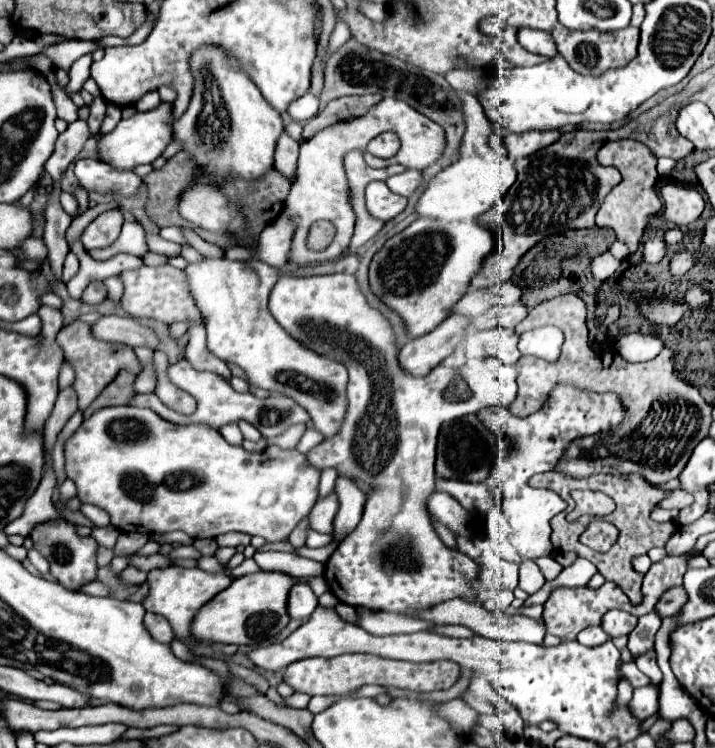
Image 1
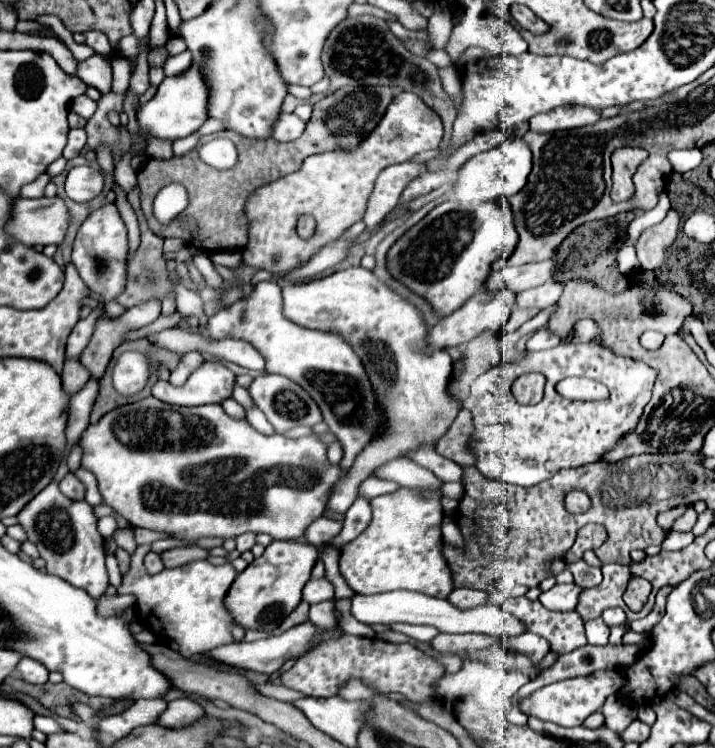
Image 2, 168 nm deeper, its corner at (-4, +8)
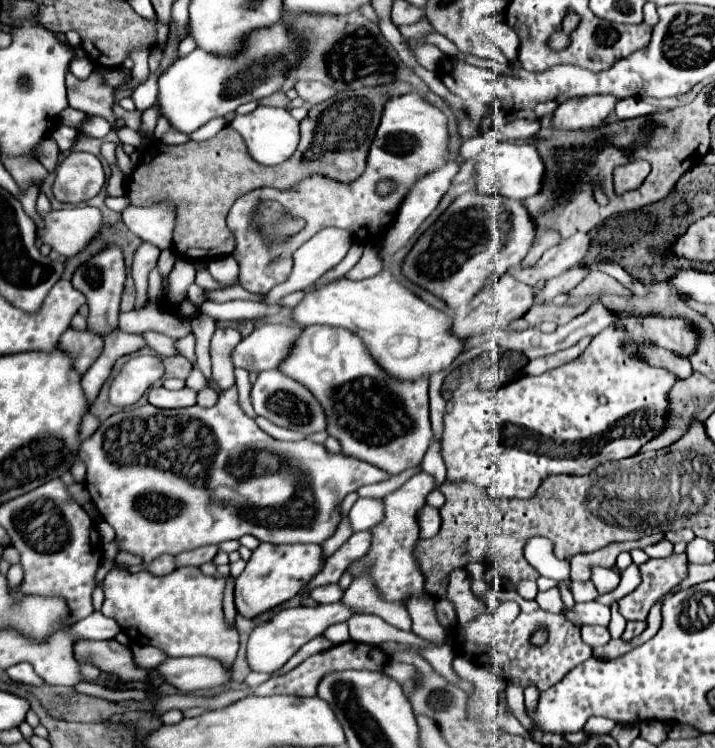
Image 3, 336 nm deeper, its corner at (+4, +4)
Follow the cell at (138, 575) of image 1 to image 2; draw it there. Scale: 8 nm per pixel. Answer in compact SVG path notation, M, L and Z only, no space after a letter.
M149 552L149 554L145 556L145 568L147 568L147 572L149 572L149 574L157 574L157 572L161 572L165 566L163 566L163 562L161 562L161 556L159 556L159 554Z

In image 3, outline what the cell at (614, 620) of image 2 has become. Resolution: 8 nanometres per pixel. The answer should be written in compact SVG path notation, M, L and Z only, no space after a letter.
M583 602L583 604L575 604L575 608L569 612L569 610L563 610L563 614L575 622L577 626L581 624L599 624L599 626L607 626L609 624L609 618L611 618L611 612L609 612L609 606L603 606L599 602Z

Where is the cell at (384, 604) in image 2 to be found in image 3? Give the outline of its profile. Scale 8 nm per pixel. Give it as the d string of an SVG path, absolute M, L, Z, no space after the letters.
M335 602L335 604L319 604L319 606L297 606L297 608L287 608L287 610L279 610L267 624L257 626L251 632L249 638L249 650L247 650L247 660L249 660L249 668L253 672L267 672L273 674L277 668L281 668L303 644L307 644L309 640L313 640L315 636L321 636L331 624L337 622L347 622L351 616L355 616L357 612L353 612L353 608L349 608L343 602Z

